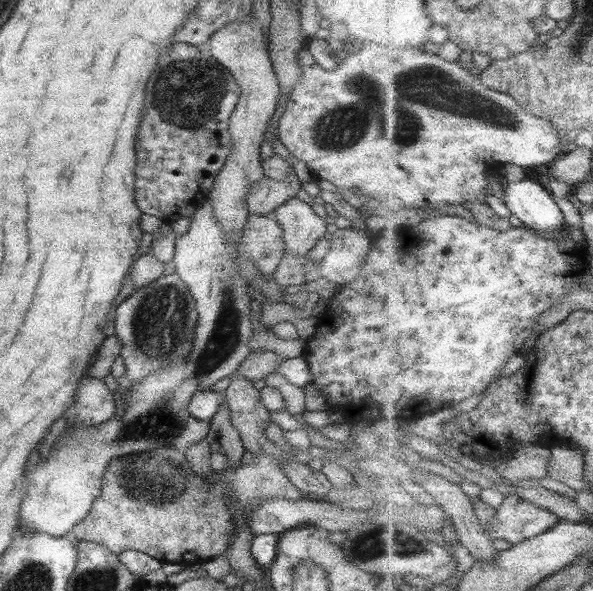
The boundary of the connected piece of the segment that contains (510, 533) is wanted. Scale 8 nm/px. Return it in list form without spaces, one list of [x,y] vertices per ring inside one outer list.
[[[513,490],[496,509],[492,523],[483,525],[491,538],[501,538],[514,545],[542,535],[546,530],[556,527],[560,520],[558,514],[531,504]]]

